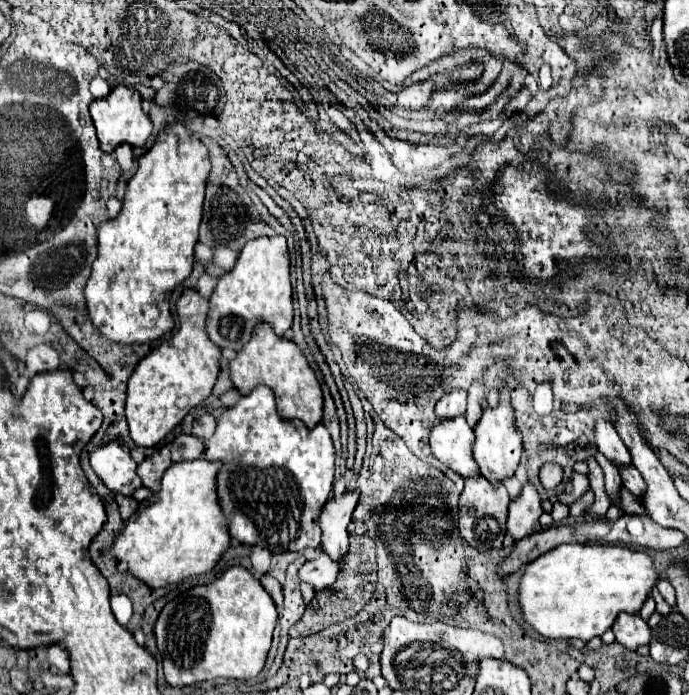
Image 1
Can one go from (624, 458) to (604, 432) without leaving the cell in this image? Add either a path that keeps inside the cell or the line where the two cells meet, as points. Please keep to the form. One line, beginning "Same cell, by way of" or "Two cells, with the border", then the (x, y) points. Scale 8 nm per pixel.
Same cell, by way of (621, 450)

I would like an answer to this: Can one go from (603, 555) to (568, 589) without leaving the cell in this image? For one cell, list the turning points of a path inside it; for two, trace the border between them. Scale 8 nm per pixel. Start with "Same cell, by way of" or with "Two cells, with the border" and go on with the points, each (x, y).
Same cell, by way of (587, 577)

